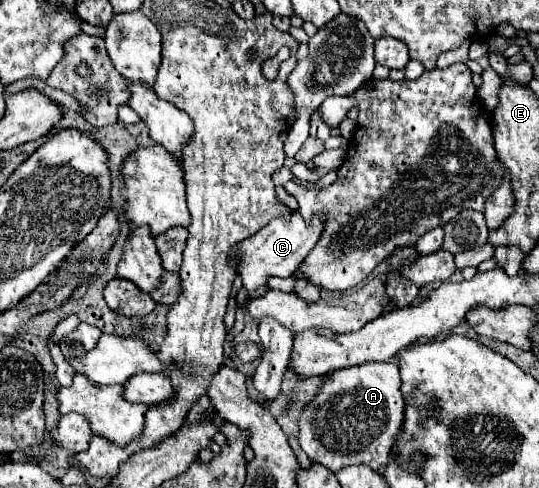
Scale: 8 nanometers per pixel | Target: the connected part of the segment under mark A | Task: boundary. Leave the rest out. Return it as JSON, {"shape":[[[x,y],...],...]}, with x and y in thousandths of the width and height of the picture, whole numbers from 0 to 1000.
{"shape":[[[685,742],[603,770],[596,799],[555,852],[555,914],[610,963],[677,951],[692,963],[718,955],[725,914],[748,877],[751,816],[733,742]]]}

